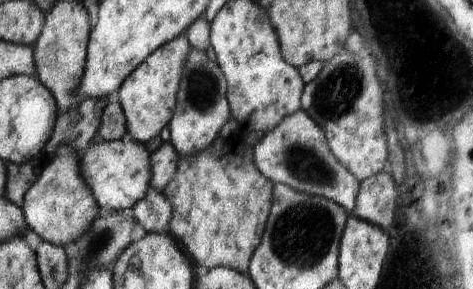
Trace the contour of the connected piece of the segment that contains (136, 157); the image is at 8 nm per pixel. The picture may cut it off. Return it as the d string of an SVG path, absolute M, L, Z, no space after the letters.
M124 138L119 141L96 139L80 157L82 176L90 187L101 212L130 212L151 187L150 151L145 144Z

